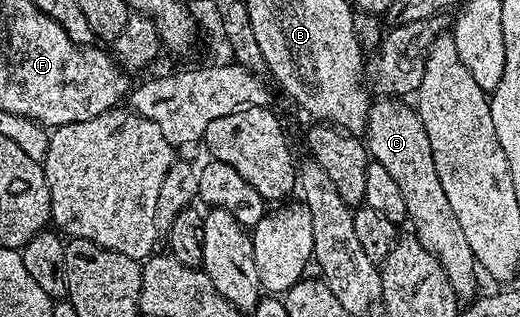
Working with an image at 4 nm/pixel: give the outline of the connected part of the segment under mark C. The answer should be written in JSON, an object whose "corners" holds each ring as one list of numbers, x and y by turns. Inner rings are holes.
{"corners":[[399,98,376,99,367,111,365,145,370,159,385,166,385,170,389,170,393,177,393,182,401,186,407,220,415,223,414,236,425,246,425,250,429,250,429,254,437,258,437,262,441,262,441,270,449,274,449,282,460,301,474,301,477,296,475,287,479,284,475,277,477,261,465,238,465,230,461,230,461,222,457,222,457,214,453,214,453,206,449,206,445,190,441,190,441,178,437,178,429,134,425,134,425,126,418,111]]}

